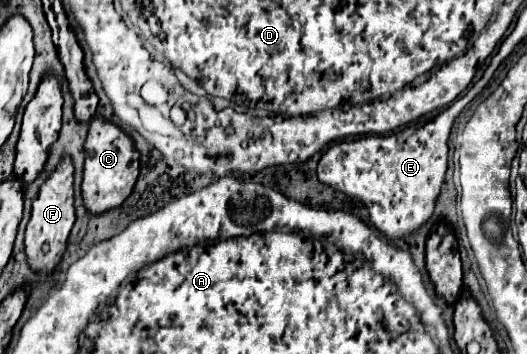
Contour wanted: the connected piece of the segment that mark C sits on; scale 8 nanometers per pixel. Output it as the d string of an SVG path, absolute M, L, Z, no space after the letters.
M96 115L90 123L90 133L84 143L84 151L86 151L84 179L82 179L84 207L92 215L100 215L100 213L118 209L132 193L132 187L140 173L140 161L138 161L140 155L134 149L132 139L126 133L122 133L116 125Z

